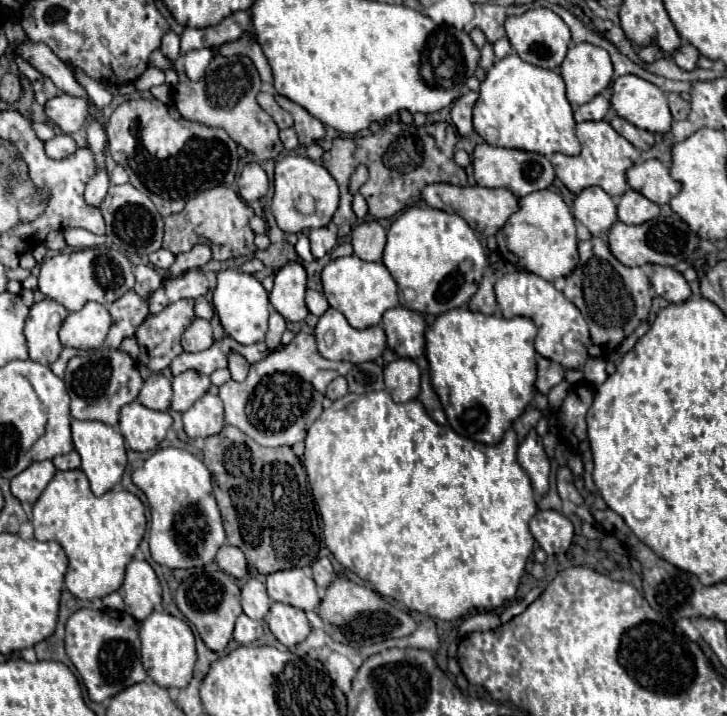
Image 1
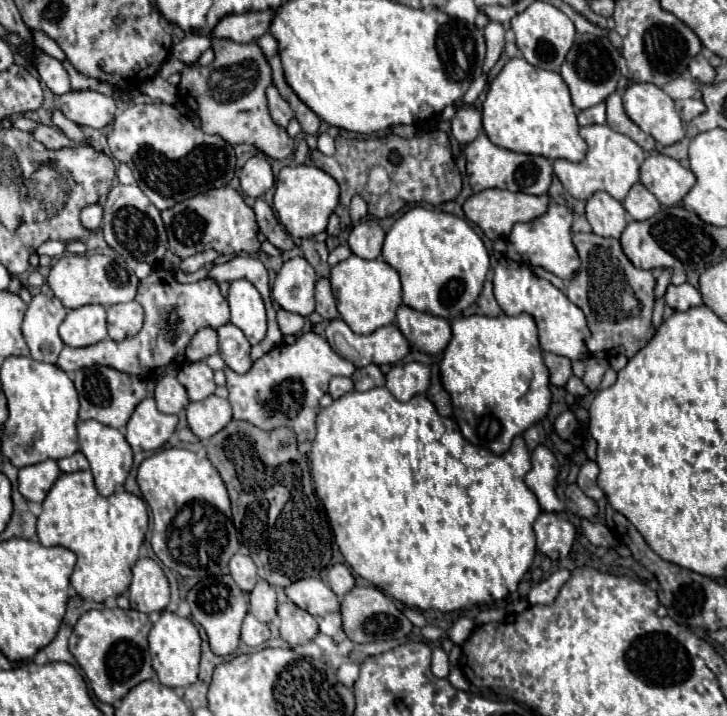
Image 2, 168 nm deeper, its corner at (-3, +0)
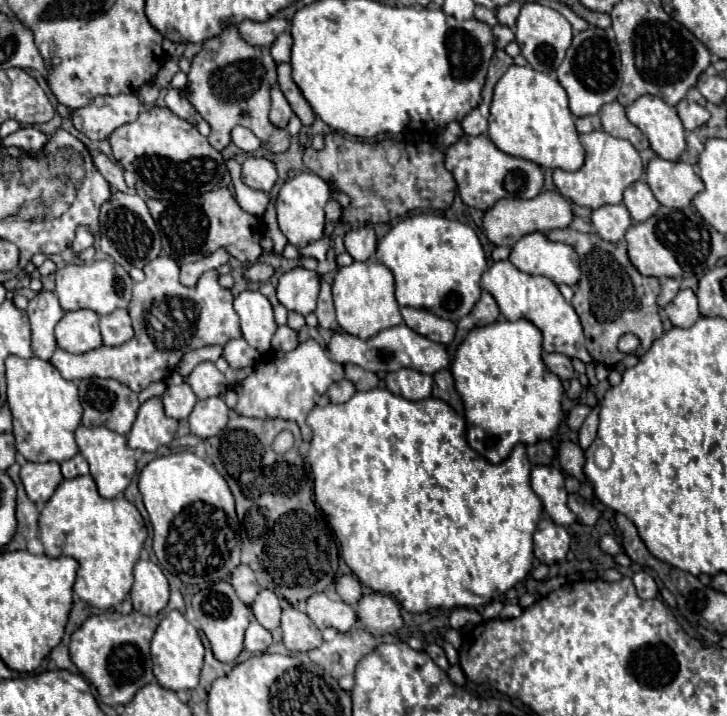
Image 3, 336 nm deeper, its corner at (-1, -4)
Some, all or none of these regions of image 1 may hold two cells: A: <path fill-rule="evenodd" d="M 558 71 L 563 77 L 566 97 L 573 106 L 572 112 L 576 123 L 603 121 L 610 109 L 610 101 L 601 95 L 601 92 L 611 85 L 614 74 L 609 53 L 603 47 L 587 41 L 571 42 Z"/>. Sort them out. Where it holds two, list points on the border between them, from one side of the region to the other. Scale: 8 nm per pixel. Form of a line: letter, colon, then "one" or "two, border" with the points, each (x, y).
A: two, border (600, 94), (586, 102), (573, 107)

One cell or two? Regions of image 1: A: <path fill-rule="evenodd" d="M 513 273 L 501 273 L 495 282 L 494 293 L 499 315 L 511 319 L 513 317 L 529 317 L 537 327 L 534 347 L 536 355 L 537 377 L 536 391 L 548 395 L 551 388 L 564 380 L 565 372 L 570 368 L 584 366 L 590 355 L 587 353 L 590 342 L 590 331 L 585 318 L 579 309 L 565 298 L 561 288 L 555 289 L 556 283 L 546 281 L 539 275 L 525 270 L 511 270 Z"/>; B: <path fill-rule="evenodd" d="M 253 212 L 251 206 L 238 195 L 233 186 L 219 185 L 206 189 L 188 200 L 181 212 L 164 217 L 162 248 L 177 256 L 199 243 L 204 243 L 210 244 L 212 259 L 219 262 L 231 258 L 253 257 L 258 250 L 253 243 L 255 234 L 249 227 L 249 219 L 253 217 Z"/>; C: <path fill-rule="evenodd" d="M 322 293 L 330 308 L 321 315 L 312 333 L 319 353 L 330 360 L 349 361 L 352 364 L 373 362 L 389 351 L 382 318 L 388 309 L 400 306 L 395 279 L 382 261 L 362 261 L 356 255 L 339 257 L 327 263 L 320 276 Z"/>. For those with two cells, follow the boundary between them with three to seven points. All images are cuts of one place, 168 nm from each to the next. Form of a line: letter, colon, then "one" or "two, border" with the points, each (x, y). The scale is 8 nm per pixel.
A: two, border (538, 355), (540, 354), (550, 360), (555, 360), (566, 369)
B: one
C: two, border (330, 308), (336, 308), (355, 328), (366, 328), (374, 324), (380, 325)

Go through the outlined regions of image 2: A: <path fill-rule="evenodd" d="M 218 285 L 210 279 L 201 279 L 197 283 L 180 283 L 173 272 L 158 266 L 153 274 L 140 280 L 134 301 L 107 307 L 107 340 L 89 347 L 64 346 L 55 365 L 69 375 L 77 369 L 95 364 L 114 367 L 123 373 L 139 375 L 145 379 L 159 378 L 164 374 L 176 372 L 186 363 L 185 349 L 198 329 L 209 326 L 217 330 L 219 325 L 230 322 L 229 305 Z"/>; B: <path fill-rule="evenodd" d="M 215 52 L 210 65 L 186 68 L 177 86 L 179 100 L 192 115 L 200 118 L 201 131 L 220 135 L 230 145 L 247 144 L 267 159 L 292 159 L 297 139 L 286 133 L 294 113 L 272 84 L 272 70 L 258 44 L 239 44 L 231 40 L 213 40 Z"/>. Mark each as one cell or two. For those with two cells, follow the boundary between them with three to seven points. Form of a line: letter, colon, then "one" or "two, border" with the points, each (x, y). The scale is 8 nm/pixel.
A: two, border (134, 300), (143, 309), (142, 325), (132, 335), (126, 336), (121, 340), (108, 339)
B: two, border (271, 84), (264, 92), (268, 112), (271, 118), (284, 128)

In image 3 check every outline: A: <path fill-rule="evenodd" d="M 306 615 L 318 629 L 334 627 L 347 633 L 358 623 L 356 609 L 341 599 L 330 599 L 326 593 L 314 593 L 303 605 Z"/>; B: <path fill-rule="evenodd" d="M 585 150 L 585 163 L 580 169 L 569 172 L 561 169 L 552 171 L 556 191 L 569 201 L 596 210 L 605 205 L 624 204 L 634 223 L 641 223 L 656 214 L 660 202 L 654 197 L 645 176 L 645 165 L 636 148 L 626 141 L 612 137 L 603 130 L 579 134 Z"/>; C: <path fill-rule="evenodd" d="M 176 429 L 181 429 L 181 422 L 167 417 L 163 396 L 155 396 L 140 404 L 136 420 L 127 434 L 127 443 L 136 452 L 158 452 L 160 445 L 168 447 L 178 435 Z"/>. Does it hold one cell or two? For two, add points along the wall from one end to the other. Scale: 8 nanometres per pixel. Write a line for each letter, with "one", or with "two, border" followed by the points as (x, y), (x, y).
A: one
B: two, border (643, 179), (633, 181), (623, 191), (623, 203)
C: one

